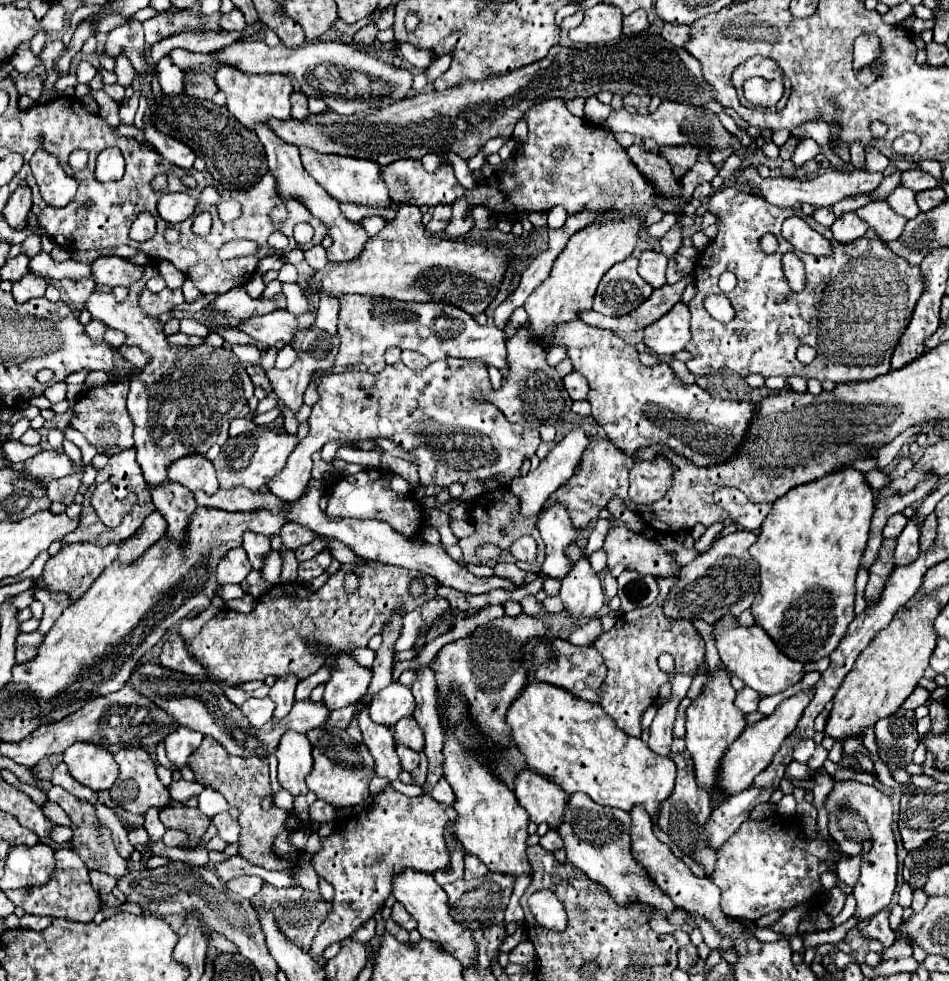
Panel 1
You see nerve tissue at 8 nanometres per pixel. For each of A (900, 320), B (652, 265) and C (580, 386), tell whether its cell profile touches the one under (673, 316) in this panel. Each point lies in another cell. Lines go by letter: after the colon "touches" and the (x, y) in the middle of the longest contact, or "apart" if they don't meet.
A: touches (689, 325)
B: apart
C: apart

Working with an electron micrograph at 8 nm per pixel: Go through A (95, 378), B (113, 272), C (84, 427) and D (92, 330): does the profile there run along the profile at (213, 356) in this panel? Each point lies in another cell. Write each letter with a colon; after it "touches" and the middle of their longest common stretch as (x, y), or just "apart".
A: apart
B: touches (139, 279)
C: touches (128, 411)
D: touches (100, 320)

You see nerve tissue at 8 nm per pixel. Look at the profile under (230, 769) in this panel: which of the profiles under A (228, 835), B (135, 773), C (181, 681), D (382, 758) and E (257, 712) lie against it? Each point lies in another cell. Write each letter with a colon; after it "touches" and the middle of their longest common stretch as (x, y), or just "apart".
A: touches (239, 830)
B: apart
C: touches (229, 752)
D: apart
E: apart

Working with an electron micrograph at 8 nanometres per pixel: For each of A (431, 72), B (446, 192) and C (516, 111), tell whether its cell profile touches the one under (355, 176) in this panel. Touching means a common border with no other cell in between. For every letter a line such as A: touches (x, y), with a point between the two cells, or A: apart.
A: apart
B: touches (386, 185)
C: touches (341, 155)

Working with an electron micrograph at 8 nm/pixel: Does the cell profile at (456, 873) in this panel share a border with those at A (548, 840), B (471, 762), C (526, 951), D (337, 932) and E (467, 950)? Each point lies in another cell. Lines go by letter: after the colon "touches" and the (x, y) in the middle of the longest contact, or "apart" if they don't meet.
A: apart
B: touches (461, 845)
C: apart
D: touches (447, 866)
E: touches (436, 881)

